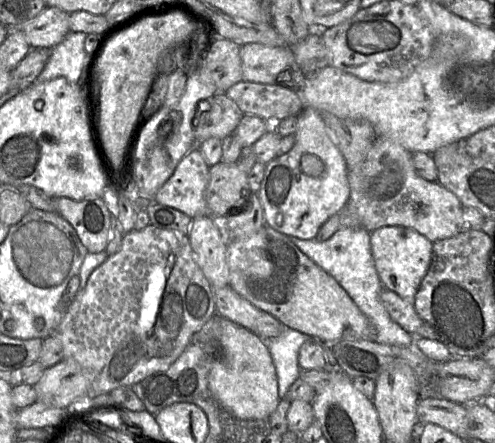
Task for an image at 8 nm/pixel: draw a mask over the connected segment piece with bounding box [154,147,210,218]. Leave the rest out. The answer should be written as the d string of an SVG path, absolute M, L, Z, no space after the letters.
M193 148L180 160L171 177L156 193L154 201L191 218L210 215L205 199L209 170L200 149Z

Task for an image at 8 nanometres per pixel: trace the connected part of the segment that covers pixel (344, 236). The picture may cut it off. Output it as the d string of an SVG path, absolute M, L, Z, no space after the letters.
M362 227L341 228L325 241L318 241L316 238L300 239L297 237L290 237L290 240L313 262L330 274L347 292L360 311L370 321L374 329L373 341L379 344L397 346L409 346L413 343L415 337L390 318L380 300L383 285L374 266L370 232Z

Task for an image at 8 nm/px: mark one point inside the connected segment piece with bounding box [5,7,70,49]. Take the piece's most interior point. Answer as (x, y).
(47, 30)

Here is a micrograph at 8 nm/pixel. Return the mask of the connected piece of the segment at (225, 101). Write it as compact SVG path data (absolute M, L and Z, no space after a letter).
M226 93L200 102L193 118L196 144L211 137L223 140L233 133L243 116L244 113Z

